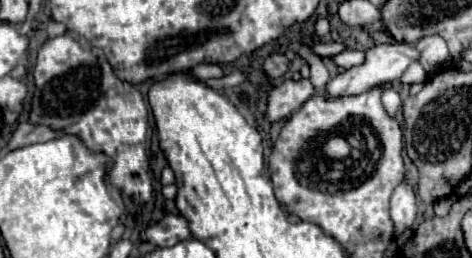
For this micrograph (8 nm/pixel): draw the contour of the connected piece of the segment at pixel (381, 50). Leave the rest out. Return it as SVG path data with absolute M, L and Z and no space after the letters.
M408 43L376 45L376 47L366 51L366 59L362 65L350 67L344 73L338 73L334 79L330 79L326 85L326 95L328 95L328 99L338 99L340 95L360 95L360 93L370 91L372 87L376 87L380 83L388 83L388 81L398 79L406 71L406 67L410 63L414 63L416 59L418 59L418 51L414 45L408 45Z

